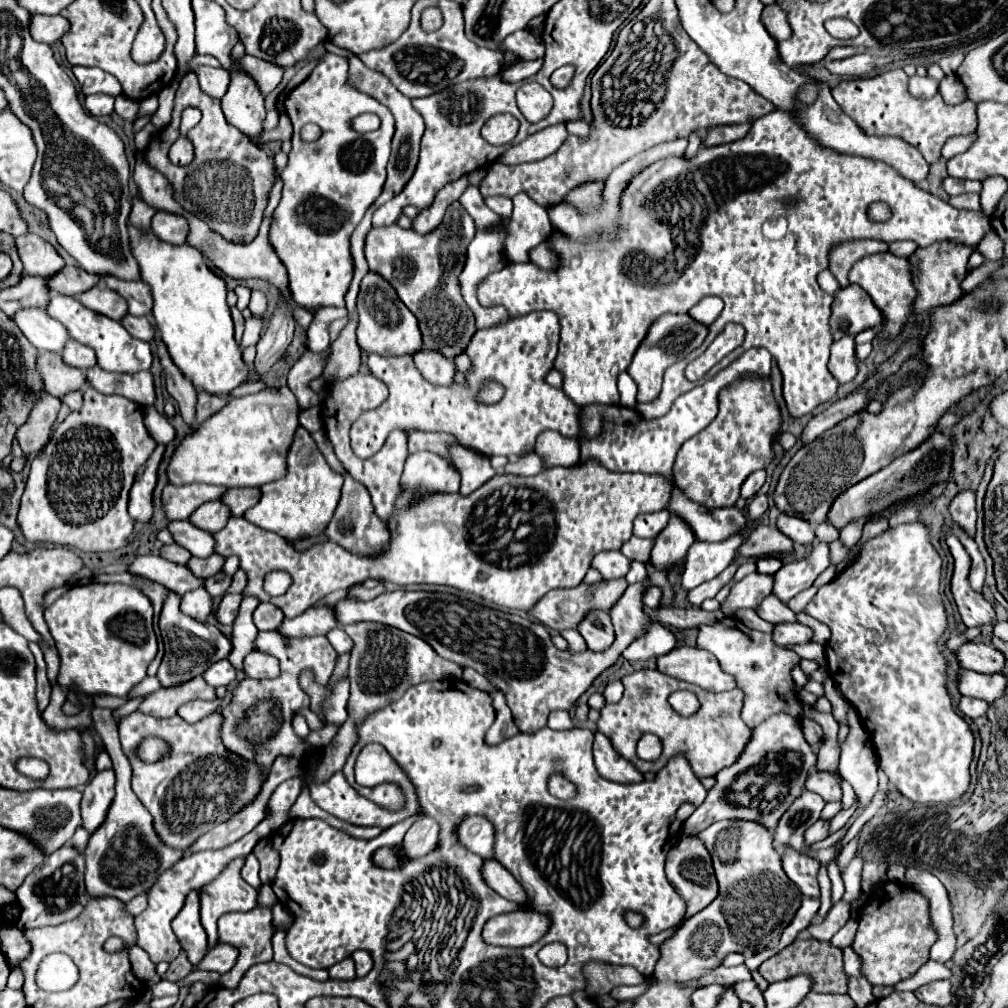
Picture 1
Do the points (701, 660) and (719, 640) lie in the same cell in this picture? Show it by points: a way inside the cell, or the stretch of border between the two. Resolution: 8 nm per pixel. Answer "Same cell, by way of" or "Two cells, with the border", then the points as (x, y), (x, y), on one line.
Two cells, with the border (697, 647), (707, 650), (716, 656), (722, 670), (736, 677), (737, 687)

